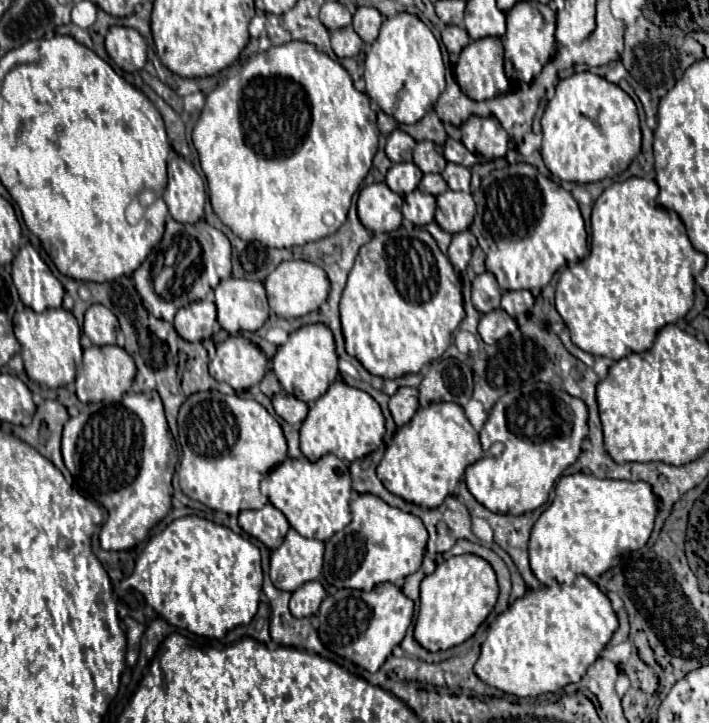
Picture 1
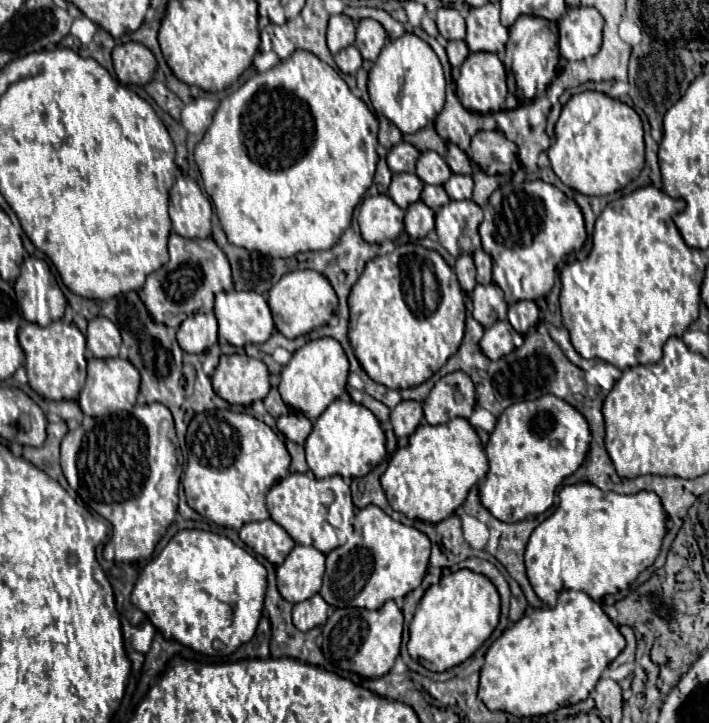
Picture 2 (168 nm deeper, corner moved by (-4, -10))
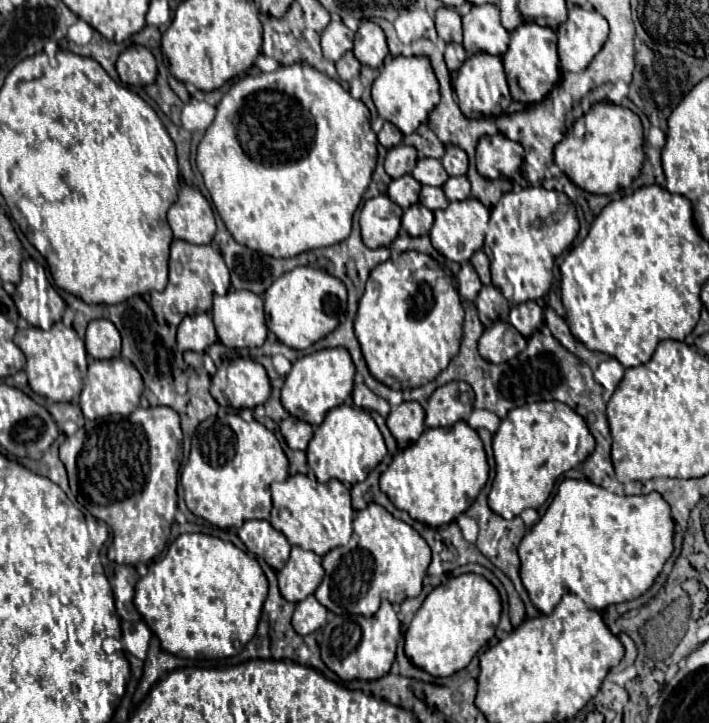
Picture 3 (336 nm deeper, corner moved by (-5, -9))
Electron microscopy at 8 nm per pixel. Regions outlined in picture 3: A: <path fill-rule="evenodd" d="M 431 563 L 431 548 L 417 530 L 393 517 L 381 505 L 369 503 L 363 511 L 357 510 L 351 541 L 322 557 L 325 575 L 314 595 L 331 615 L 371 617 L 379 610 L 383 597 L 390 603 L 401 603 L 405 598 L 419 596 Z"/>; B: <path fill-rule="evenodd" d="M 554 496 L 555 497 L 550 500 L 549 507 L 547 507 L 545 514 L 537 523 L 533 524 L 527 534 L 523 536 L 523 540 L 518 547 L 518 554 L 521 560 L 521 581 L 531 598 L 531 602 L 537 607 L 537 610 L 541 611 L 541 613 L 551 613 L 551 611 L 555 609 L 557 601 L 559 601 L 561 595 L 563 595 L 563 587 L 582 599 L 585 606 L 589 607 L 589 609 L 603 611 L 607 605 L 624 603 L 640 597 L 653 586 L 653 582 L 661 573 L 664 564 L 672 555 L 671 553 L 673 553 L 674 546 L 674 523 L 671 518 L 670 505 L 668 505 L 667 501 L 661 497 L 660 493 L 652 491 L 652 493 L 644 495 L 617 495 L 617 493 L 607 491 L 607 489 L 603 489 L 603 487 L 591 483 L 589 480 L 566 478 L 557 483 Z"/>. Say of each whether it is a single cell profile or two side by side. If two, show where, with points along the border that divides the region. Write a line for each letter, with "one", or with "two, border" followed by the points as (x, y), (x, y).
A: one
B: one

